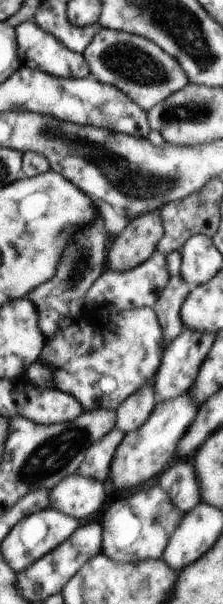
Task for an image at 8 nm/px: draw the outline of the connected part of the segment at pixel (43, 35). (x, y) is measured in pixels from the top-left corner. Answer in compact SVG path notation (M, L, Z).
M34 21L17 28L18 57L23 67L37 69L61 79L84 79L90 68L82 54L69 50L51 33L42 31Z

